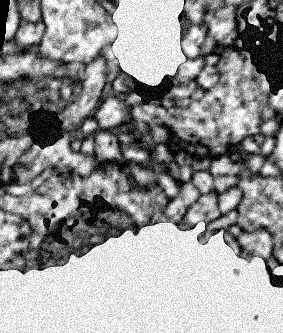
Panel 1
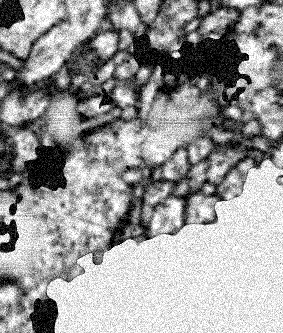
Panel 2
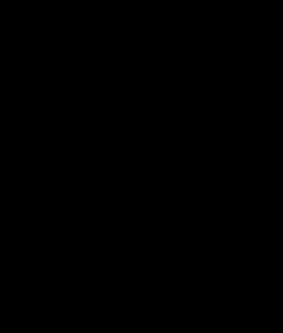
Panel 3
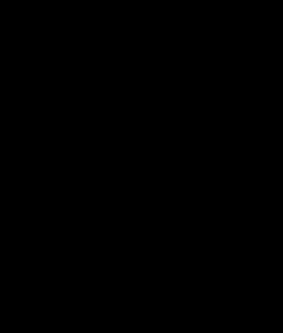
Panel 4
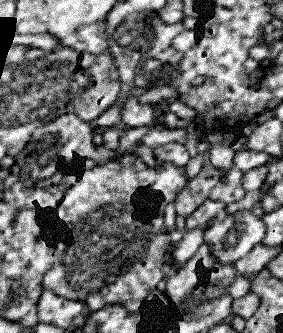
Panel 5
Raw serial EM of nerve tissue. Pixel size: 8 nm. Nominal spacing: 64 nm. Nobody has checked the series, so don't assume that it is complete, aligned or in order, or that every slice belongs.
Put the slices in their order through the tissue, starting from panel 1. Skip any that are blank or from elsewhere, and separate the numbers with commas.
1, 5, 2

